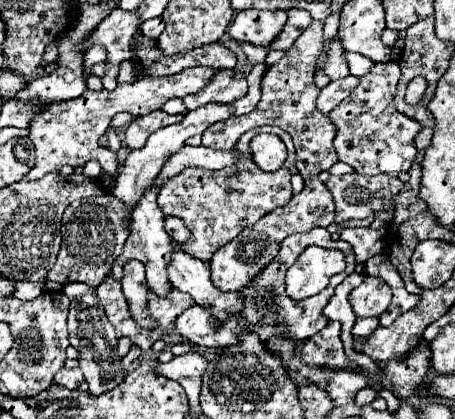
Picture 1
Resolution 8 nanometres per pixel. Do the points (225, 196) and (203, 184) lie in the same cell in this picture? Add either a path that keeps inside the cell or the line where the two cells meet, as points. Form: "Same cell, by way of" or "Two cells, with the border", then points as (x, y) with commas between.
Same cell, by way of (214, 190)

